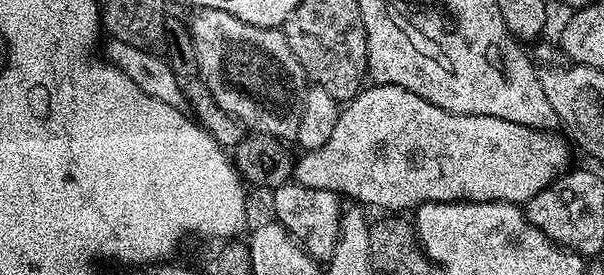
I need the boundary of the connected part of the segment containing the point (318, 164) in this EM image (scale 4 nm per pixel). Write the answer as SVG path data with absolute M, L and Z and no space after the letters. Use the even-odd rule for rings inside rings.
M373 84L370 85L371 88L362 89L358 95L354 97L354 99L348 101L343 107L342 110L336 115L336 120L333 128L333 133L329 136L329 141L325 142L325 146L321 148L316 149L310 149L309 151L306 151L303 155L305 155L302 159L301 157L294 163L294 169L292 174L292 179L294 180L294 183L304 185L306 188L311 189L329 189L331 191L337 191L340 193L345 192L347 195L365 203L369 204L371 206L377 206L379 208L385 208L387 212L402 212L401 210L405 210L408 208L408 210L413 210L417 207L419 207L422 204L427 204L429 201L477 201L477 202L489 202L489 201L505 201L507 203L511 204L517 204L517 205L524 205L528 201L530 201L533 197L536 196L540 192L541 189L545 189L548 187L548 185L551 184L551 181L556 179L561 173L562 170L567 166L565 165L568 158L569 158L569 148L566 144L566 142L557 135L557 132L553 133L544 129L535 129L531 127L525 127L521 126L519 123L513 123L513 122L505 122L504 119L499 118L493 118L492 115L462 115L459 112L451 112L447 111L443 107L439 107L436 104L433 104L429 102L427 99L421 98L417 94L413 94L412 91L405 90L404 87L395 87L392 84Z

